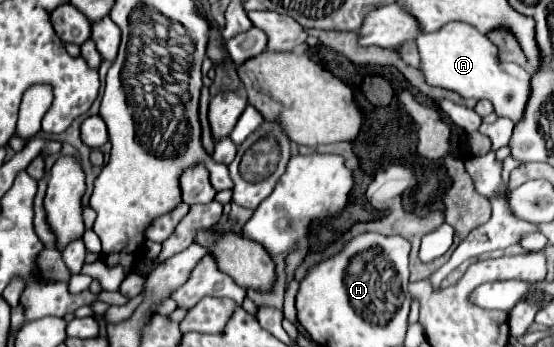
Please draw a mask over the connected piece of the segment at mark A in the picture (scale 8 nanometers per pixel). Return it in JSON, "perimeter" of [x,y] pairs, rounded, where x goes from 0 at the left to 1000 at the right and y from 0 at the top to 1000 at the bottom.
{"perimeter":[[[805,66],[805,78],[794,78],[783,95],[758,95],[751,124],[758,147],[755,199],[769,239],[819,262],[841,285],[881,285],[892,303],[895,331],[917,337],[928,354],[942,343],[949,280],[957,274],[957,205],[928,182],[903,182],[895,130],[863,84],[845,66]]]}

